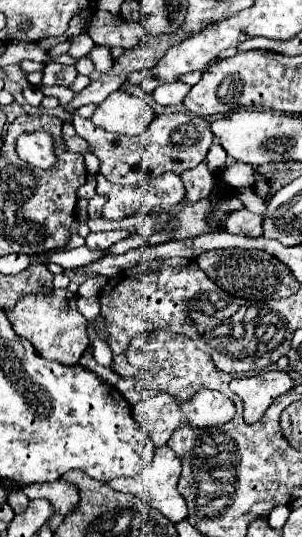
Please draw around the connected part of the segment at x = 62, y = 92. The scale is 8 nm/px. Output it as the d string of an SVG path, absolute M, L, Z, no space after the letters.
M39 84L37 88L41 88L41 92L45 94L45 96L57 96L59 98L59 102L61 102L61 106L67 110L67 112L71 112L73 114L73 110L69 110L69 100L73 98L73 90L71 88L67 88L67 86L45 86L45 84Z

